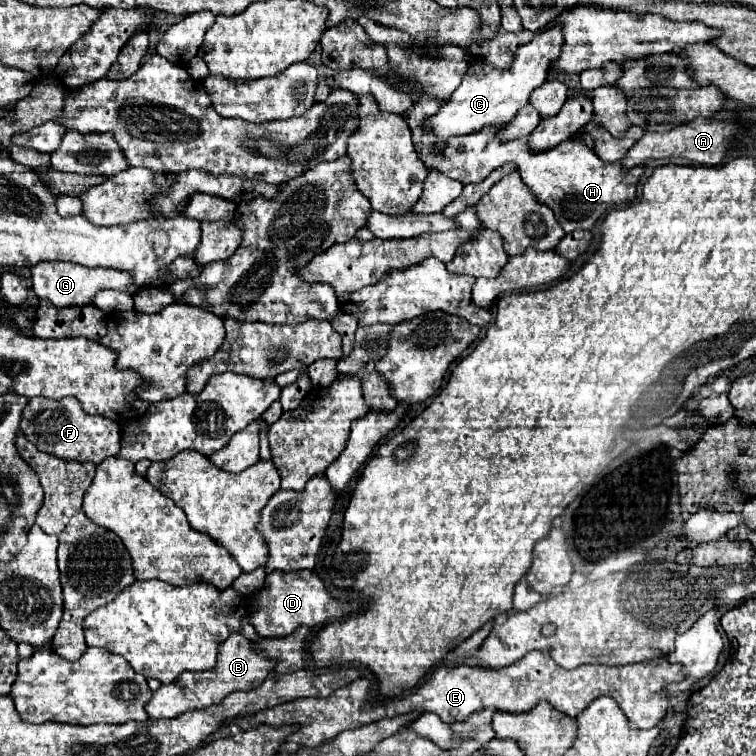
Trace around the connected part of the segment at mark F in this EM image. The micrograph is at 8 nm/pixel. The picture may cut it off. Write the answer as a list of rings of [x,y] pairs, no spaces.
[[[30,398],[24,412],[20,430],[38,450],[54,454],[66,462],[94,462],[100,464],[108,456],[120,452],[120,426],[102,416],[88,416],[76,398]]]

